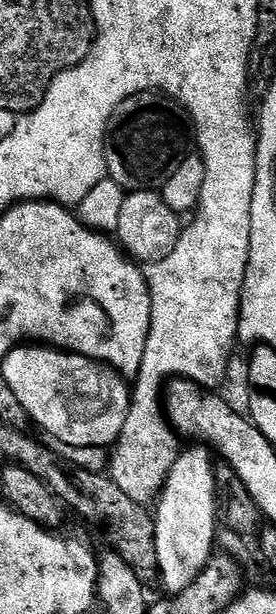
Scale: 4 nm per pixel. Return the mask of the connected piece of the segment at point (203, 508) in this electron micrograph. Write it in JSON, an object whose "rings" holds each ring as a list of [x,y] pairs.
{"rings":[[[195,447],[199,448],[180,451],[153,508],[159,580],[167,594],[185,591],[199,577],[201,570],[205,570],[217,548],[216,461],[211,460],[210,447]]]}

